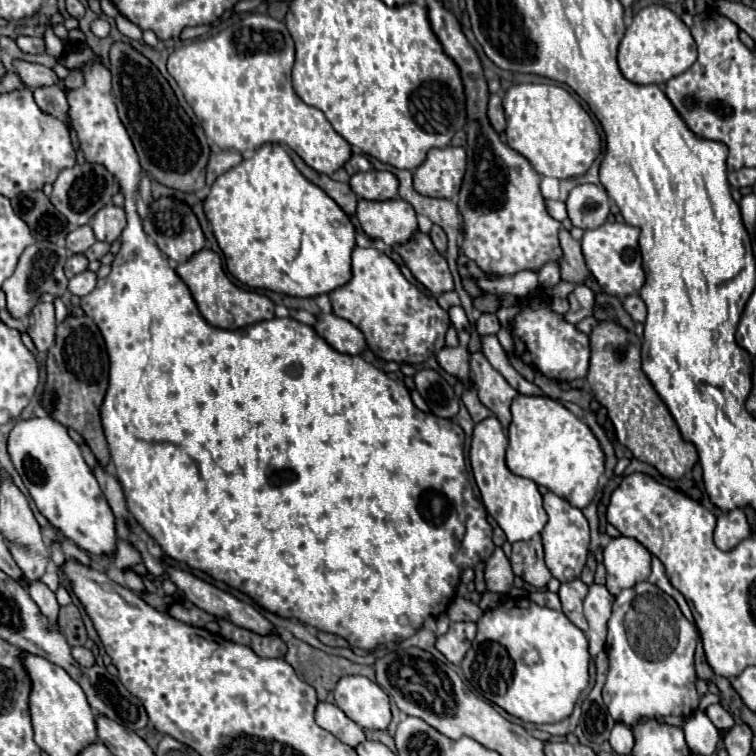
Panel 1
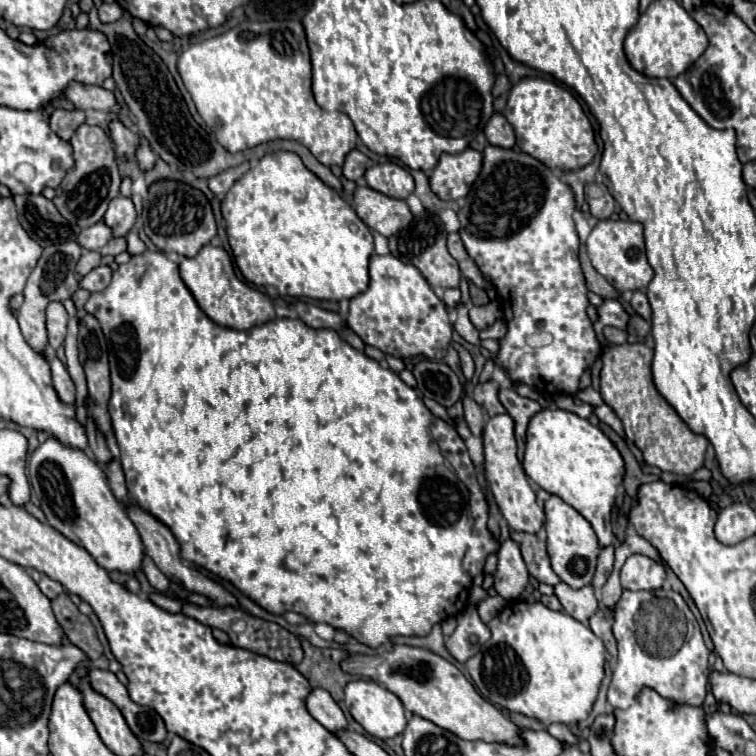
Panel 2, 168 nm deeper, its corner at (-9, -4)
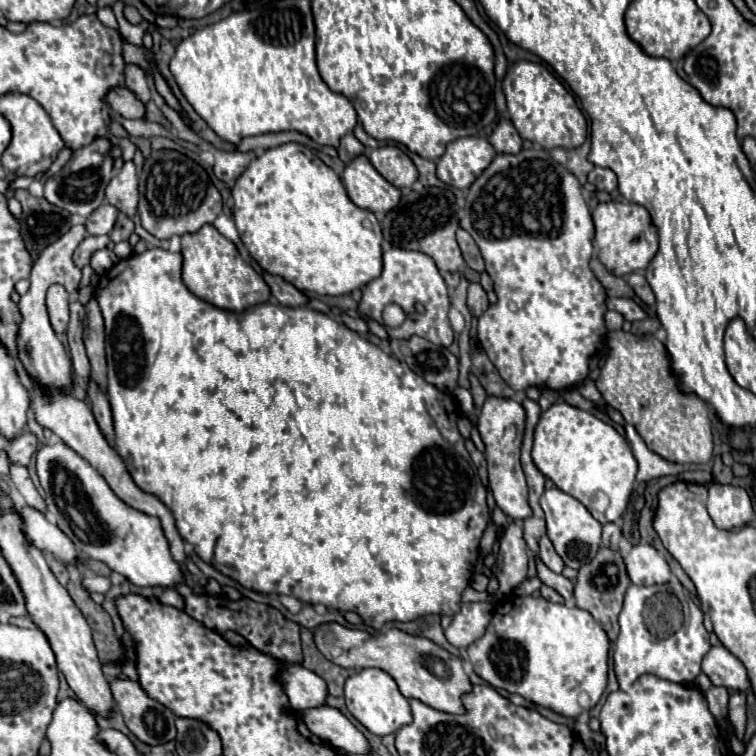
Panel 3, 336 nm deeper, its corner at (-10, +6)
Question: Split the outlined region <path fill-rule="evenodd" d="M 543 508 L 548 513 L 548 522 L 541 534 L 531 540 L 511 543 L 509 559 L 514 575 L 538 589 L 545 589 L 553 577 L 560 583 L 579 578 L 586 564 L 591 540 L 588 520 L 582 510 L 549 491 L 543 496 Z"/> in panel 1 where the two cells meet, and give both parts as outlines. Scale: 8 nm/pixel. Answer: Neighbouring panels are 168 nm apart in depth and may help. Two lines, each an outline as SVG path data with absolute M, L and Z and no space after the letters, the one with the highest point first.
M549 491L543 496L543 508L548 513L548 522L539 536L546 567L560 583L579 578L590 548L591 537L587 518L584 517L582 510Z
M539 535L531 540L514 542L510 556L511 567L515 576L519 576L526 584L545 589L553 578L546 567L543 545Z

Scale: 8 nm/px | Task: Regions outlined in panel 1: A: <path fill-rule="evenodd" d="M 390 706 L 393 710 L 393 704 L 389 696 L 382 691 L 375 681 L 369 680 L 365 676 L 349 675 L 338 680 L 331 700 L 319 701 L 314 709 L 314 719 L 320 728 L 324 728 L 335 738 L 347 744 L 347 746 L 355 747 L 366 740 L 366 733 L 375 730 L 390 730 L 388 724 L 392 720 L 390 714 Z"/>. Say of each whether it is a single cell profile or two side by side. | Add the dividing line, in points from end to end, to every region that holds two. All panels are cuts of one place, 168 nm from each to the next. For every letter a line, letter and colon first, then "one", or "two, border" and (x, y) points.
A: two, border (331, 701), (349, 717), (366, 732)

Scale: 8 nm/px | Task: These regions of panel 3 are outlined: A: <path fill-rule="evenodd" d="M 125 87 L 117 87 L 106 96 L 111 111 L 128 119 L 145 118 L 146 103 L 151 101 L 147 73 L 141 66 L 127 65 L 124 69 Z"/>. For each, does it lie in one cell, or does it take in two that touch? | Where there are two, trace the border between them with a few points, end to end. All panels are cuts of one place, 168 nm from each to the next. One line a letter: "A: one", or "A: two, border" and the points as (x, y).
A: two, border (125, 87), (135, 95), (145, 103)

